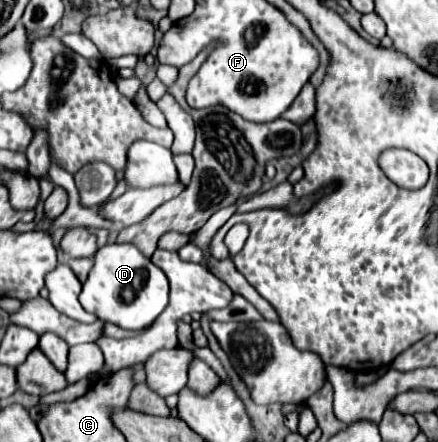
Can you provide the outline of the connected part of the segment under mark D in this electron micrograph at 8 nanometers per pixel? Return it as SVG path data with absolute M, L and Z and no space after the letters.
M113 243L103 245L95 253L95 265L83 283L79 303L89 313L95 313L101 321L119 325L121 329L141 331L155 317L163 313L169 301L169 283L165 273L151 263L135 245L131 243Z

